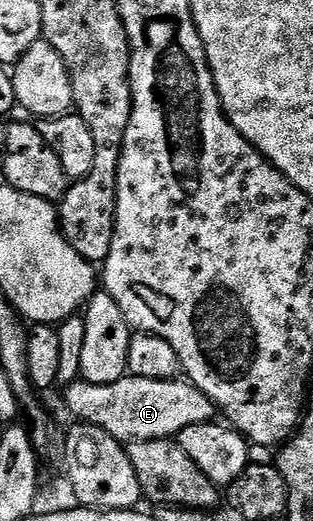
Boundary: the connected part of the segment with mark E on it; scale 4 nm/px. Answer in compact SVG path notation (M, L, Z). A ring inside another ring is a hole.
M127 375L109 385L76 381L66 391L67 407L76 415L74 418L78 422L97 425L124 445L150 439L171 439L179 436L181 429L210 423L217 415L211 399L182 378L149 381L149 377Z

